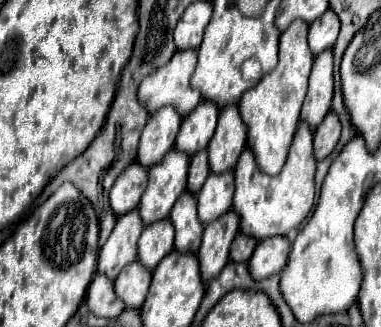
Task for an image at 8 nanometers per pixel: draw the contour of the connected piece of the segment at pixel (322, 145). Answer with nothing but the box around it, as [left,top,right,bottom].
[313,112,341,160]

